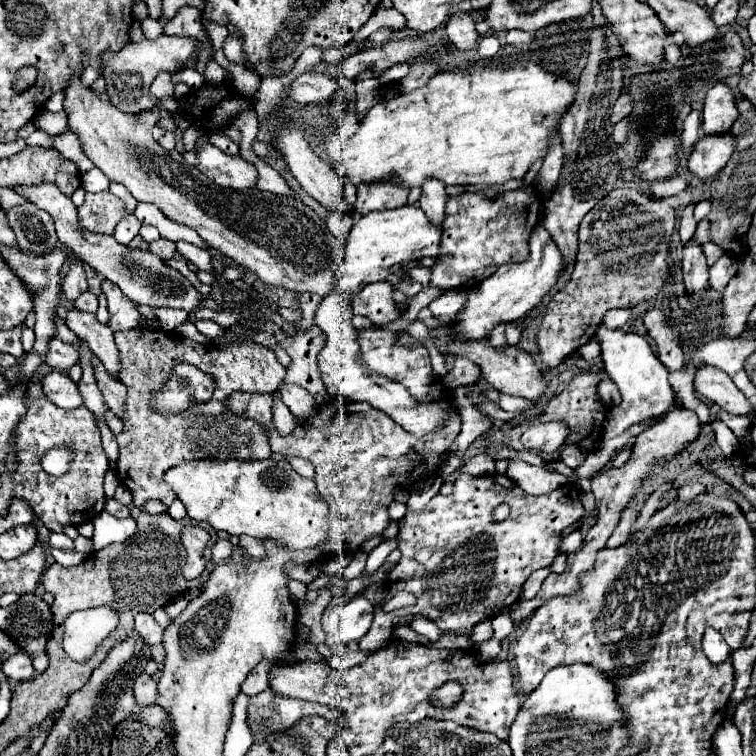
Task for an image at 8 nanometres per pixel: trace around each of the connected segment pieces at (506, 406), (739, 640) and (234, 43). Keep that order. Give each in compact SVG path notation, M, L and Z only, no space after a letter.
M501 395L501 409L503 411L523 411L523 409L531 409L531 407L533 407L533 401Z
M747 625L743 631L721 631L729 647L743 647L743 639L747 637Z
M227 37L225 43L223 43L223 49L225 49L225 55L229 61L233 63L239 63L239 65L245 65L245 53L243 53L243 41L237 39L237 37Z

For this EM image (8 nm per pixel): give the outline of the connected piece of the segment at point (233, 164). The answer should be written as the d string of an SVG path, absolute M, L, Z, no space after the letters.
M205 145L199 151L199 171L221 187L253 189L257 185L257 169L239 155L225 155L215 145Z

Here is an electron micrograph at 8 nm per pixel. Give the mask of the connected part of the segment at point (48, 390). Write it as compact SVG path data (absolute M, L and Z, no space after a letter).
M53 371L41 381L45 397L61 409L77 409L83 405L83 397L77 391L77 383L73 383L65 373Z

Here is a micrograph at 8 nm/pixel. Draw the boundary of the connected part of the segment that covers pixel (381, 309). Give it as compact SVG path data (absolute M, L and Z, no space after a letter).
M388 281L366 285L351 302L353 314L369 317L375 325L387 325L399 319L405 312L395 307L394 291Z

